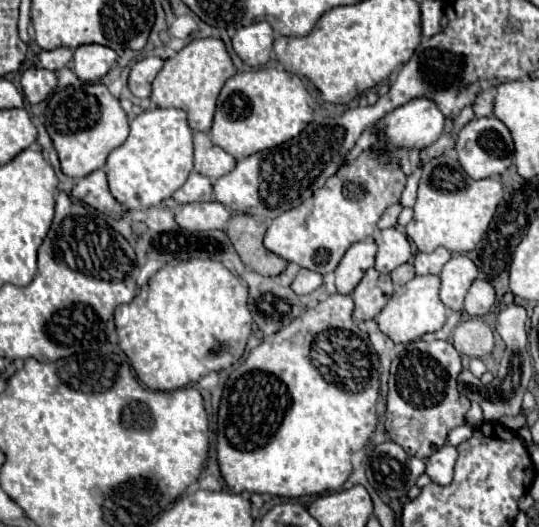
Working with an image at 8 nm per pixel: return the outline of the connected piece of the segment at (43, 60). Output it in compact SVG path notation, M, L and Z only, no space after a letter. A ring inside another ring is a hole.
M57 47L57 49L51 49L51 51L41 51L37 55L35 63L37 63L37 67L49 69L49 71L59 71L59 69L67 67L71 59L73 59L73 51L71 49Z

